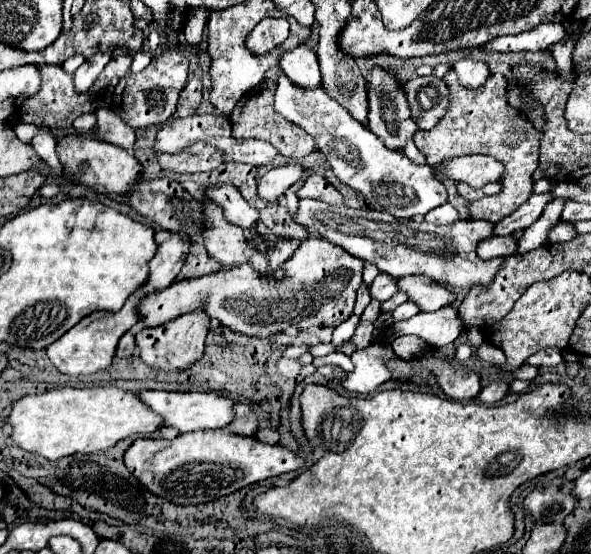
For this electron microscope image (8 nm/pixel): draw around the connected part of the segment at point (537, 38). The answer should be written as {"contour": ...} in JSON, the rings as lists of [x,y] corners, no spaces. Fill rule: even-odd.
{"contour":[[[546,23],[540,25],[536,29],[532,29],[532,33],[522,33],[522,35],[512,35],[512,37],[496,37],[494,41],[488,41],[482,51],[486,53],[514,53],[514,51],[540,51],[540,49],[548,49],[554,43],[562,41],[566,35],[564,25],[560,23]]]}

